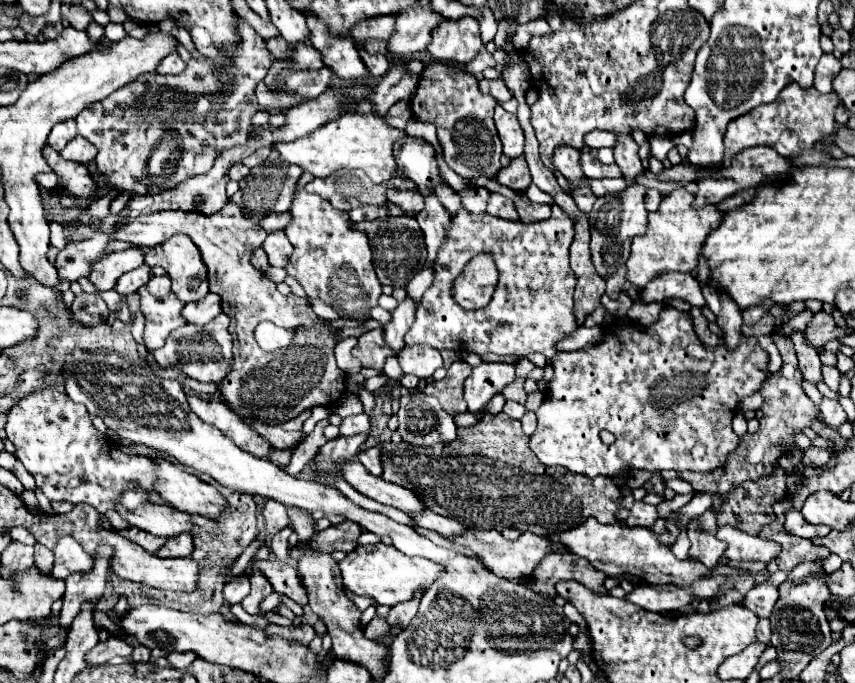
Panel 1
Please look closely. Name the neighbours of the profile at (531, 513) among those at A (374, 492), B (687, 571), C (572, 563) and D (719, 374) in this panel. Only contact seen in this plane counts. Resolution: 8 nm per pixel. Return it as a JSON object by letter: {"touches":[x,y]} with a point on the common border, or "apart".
{"A":{"touches":[406,488]},"B":{"touches":[582,523]},"C":"apart","D":{"touches":[563,466]}}

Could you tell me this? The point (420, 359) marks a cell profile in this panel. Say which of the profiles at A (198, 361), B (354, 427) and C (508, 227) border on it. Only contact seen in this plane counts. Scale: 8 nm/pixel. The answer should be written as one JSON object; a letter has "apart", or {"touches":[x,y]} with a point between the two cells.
{"A":"apart","B":"apart","C":{"touches":[425,345]}}

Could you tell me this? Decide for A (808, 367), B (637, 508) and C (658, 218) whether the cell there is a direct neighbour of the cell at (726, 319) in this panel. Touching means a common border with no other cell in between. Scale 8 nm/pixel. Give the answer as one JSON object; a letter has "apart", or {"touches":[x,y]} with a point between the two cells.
{"A":"apart","B":"apart","C":{"touches":[697,263]}}

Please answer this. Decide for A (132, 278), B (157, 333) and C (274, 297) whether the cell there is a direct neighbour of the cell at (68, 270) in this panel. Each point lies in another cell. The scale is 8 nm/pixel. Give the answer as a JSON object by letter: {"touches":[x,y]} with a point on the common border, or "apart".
{"A":"apart","B":"apart","C":{"touches":[93,236]}}

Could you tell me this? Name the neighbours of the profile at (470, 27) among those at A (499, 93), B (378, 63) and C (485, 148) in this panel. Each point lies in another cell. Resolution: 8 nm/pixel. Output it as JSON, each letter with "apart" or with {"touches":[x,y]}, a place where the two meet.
{"A":"apart","B":"apart","C":{"touches":[448,62]}}

